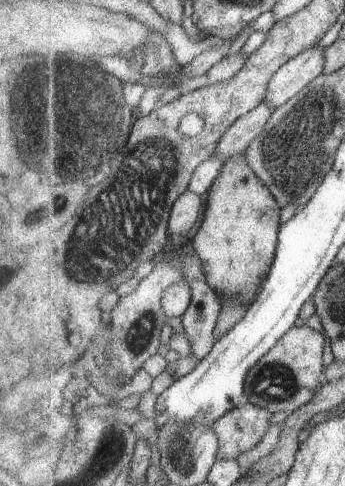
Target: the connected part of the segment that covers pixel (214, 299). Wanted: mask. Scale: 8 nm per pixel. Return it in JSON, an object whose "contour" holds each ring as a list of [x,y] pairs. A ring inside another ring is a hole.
{"contour":[[[205,280],[189,283],[192,288],[193,302],[182,316],[182,324],[184,334],[187,333],[191,341],[193,357],[197,357],[197,360],[201,362],[219,340],[214,332],[224,305],[221,296]]]}

